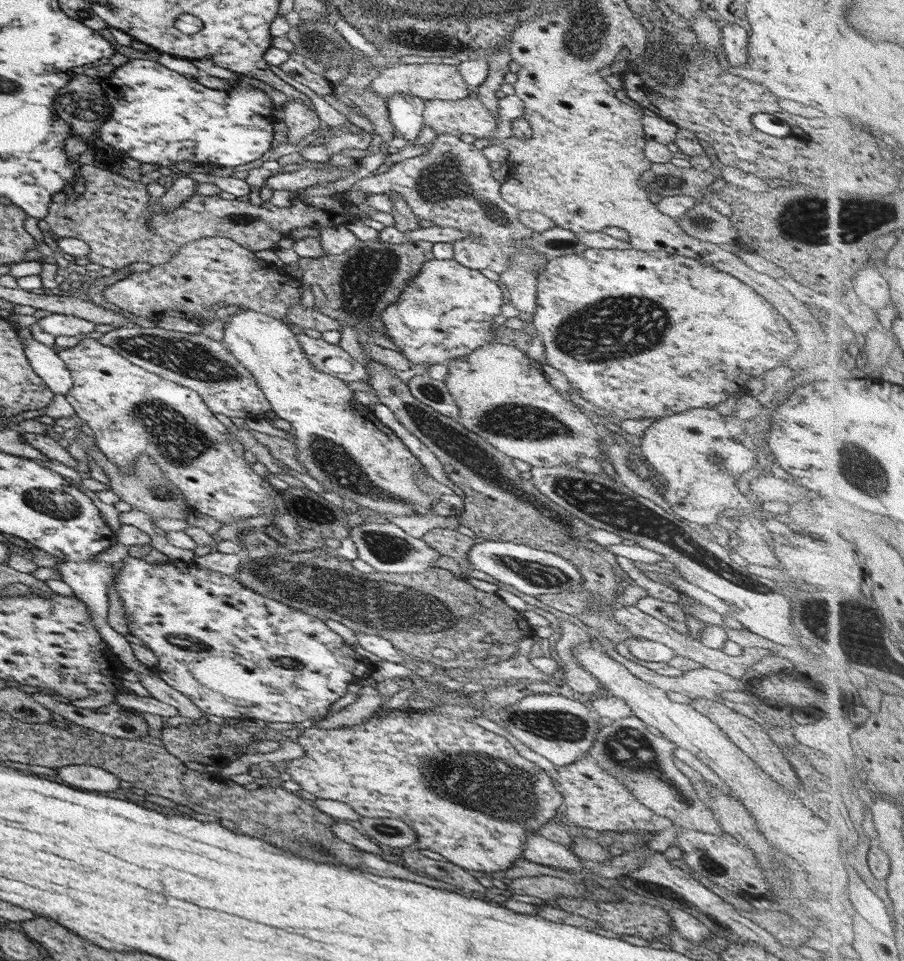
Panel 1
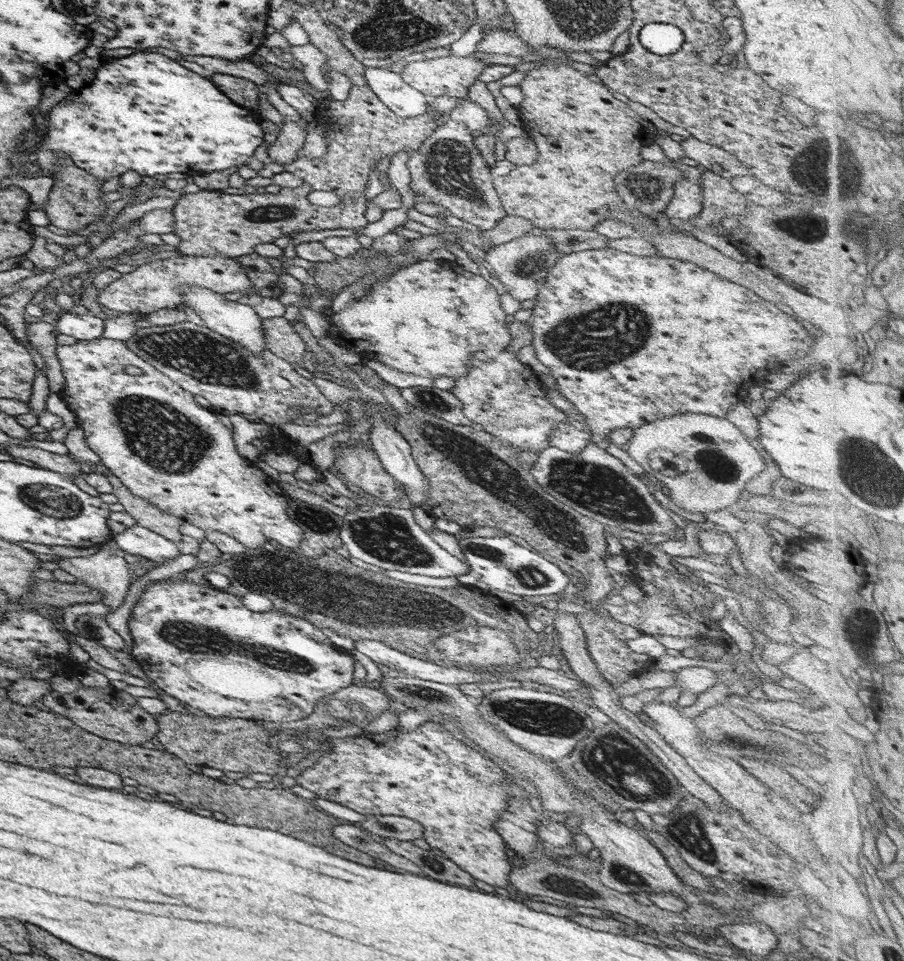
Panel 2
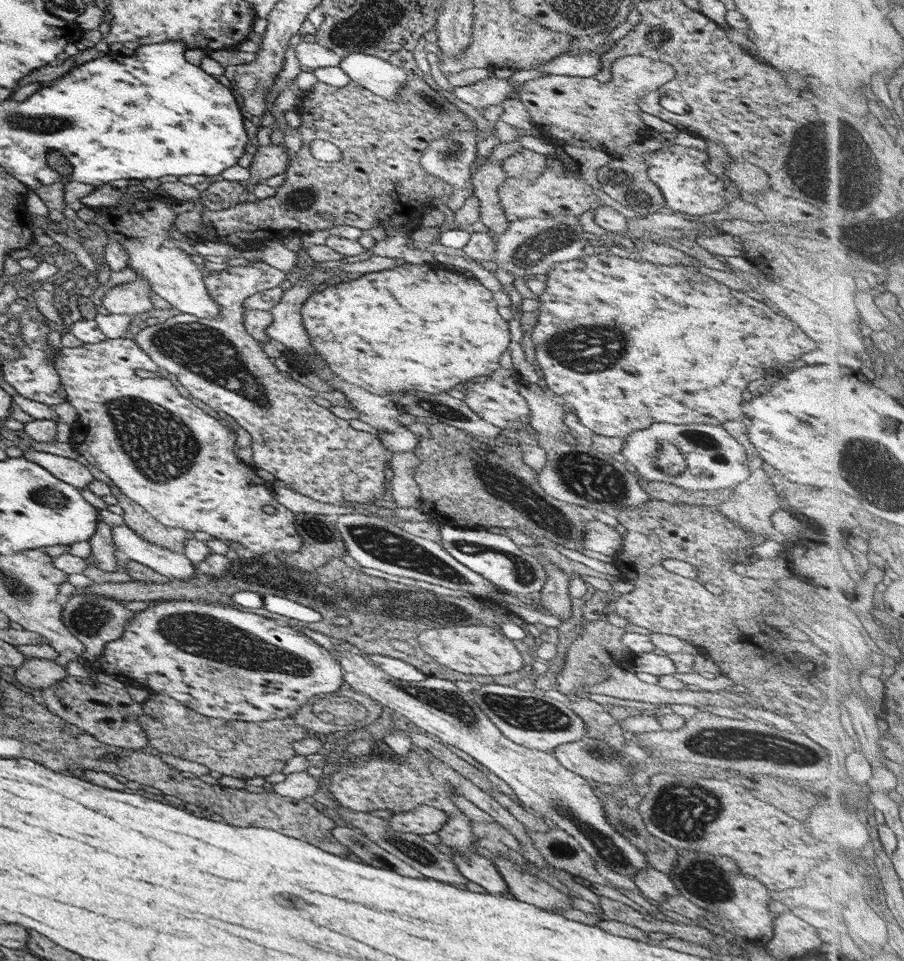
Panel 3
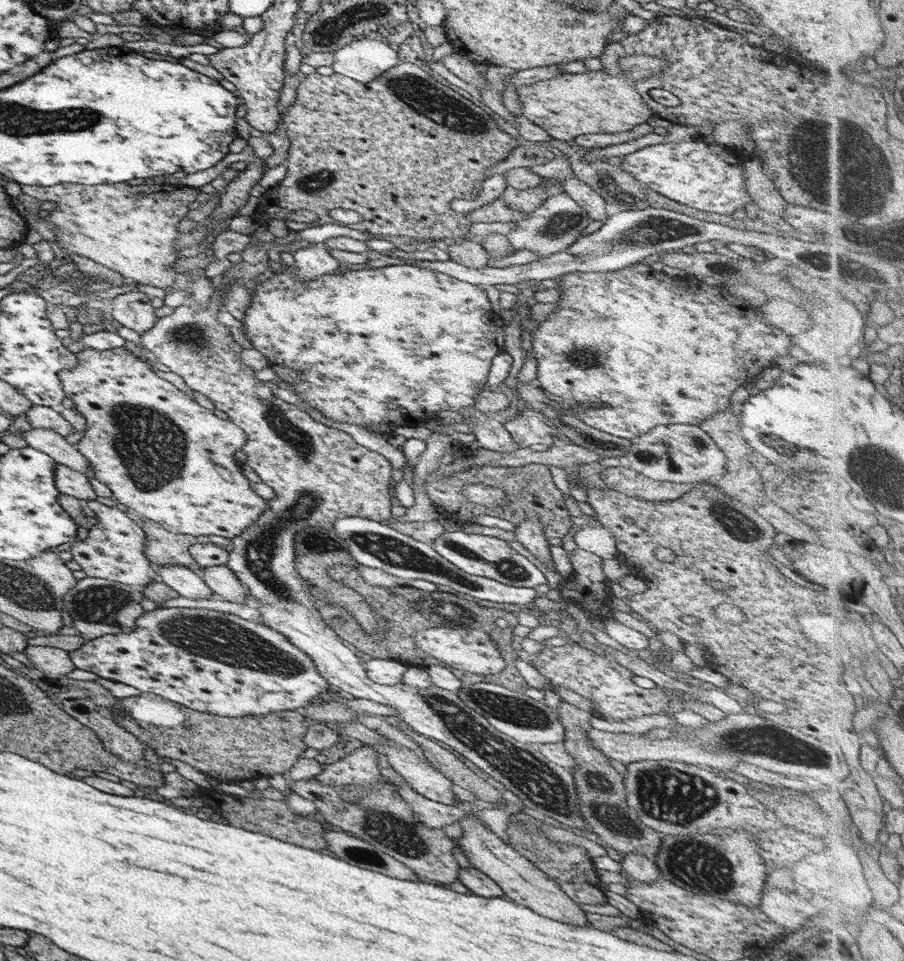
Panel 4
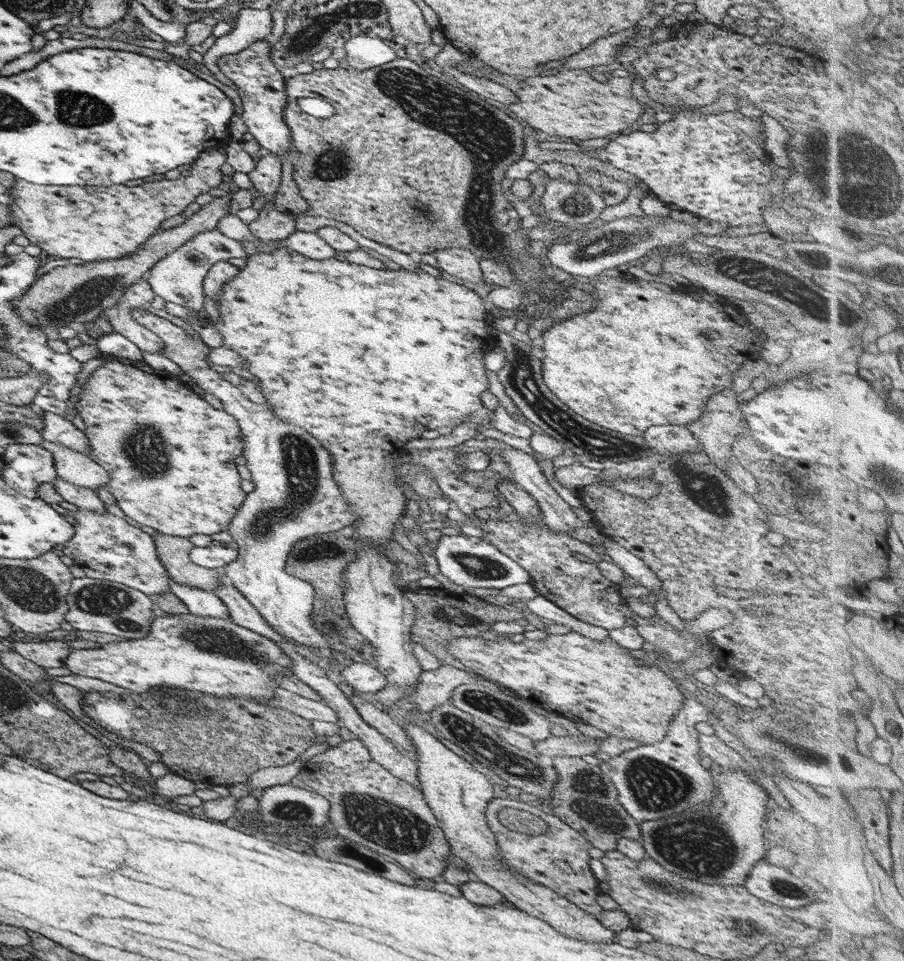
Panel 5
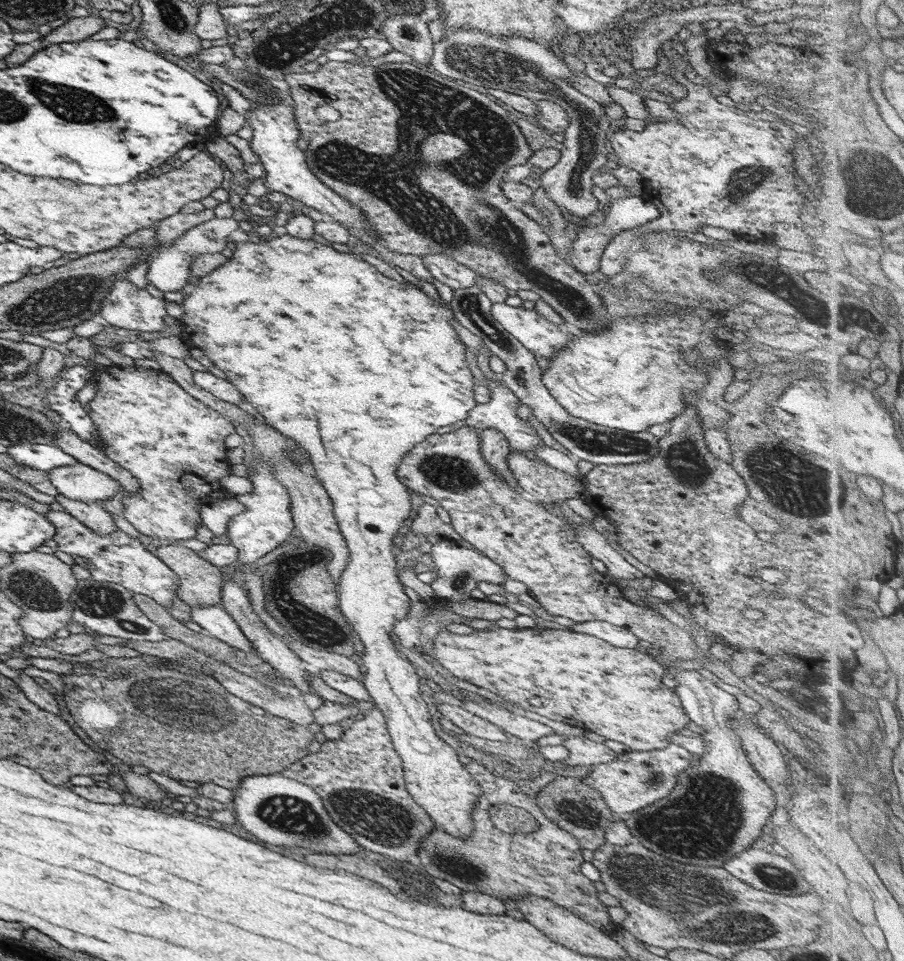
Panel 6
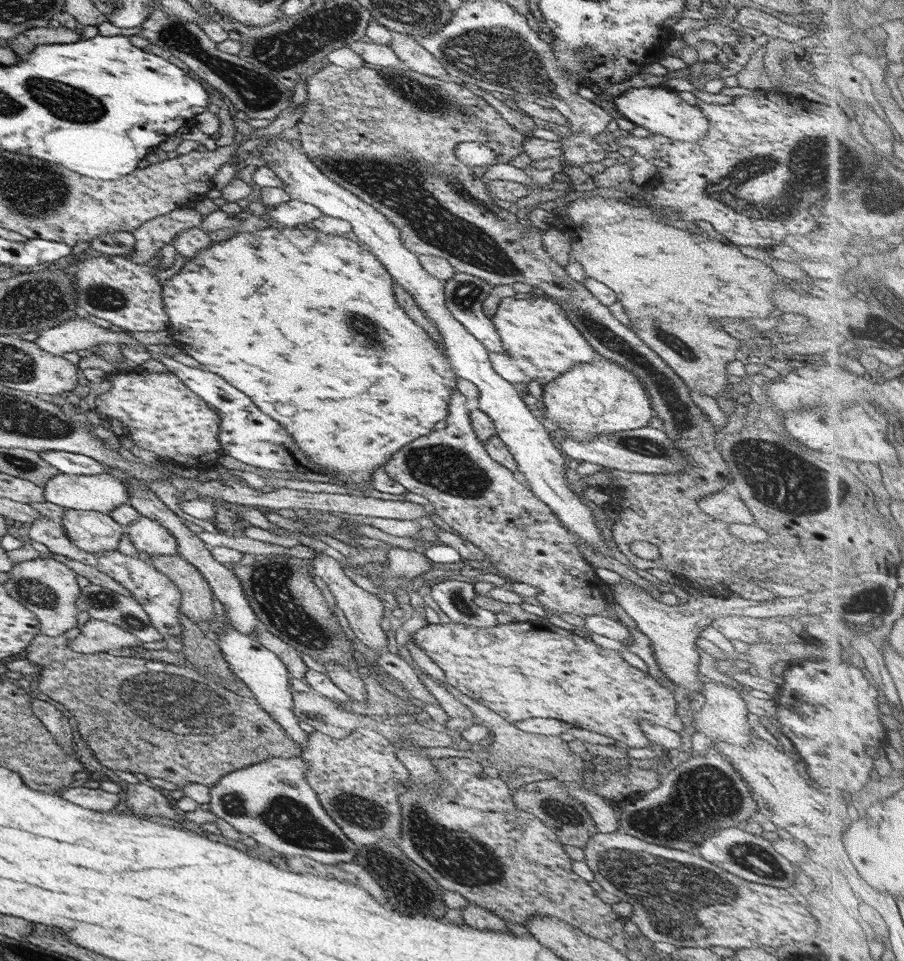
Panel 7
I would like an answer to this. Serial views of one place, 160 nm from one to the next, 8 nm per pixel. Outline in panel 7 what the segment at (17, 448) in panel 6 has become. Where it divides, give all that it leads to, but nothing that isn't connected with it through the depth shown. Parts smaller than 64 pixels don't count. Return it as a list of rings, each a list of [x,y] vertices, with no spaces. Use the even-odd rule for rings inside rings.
[[[47,450],[39,452],[39,456],[59,472],[65,474],[75,474],[79,476],[91,476],[93,474],[107,474],[106,465],[93,460],[82,454],[70,452]]]

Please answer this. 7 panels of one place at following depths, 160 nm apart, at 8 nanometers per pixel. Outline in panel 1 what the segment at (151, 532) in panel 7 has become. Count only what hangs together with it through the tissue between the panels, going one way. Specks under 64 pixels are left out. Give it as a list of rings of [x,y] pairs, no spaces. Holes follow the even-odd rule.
[[[81,338],[72,347],[58,348],[56,355],[65,363],[66,369],[69,371],[71,377],[70,387],[64,399],[71,405],[75,414],[81,418],[89,428],[91,428],[96,447],[103,453],[103,456],[105,456],[107,460],[110,460],[119,470],[130,472],[130,470],[134,468],[134,460],[136,460],[140,454],[148,456],[150,460],[157,465],[158,470],[162,472],[162,476],[165,477],[165,480],[170,482],[173,487],[177,488],[179,495],[181,495],[183,501],[187,503],[187,507],[198,515],[210,517],[222,525],[227,525],[230,522],[237,522],[246,518],[271,516],[271,526],[275,527],[277,531],[281,531],[281,534],[285,535],[288,539],[297,541],[297,538],[299,537],[299,528],[297,528],[295,517],[290,517],[285,510],[281,493],[268,485],[268,482],[263,481],[263,478],[258,476],[251,469],[251,465],[247,464],[242,457],[243,450],[241,444],[235,439],[235,437],[233,437],[234,434],[229,433],[227,428],[215,418],[213,413],[207,408],[207,405],[194,390],[191,390],[186,386],[175,384],[174,382],[169,382],[168,380],[158,377],[156,374],[139,368],[139,366],[125,360],[120,354],[117,354],[113,349],[110,349],[109,346],[101,344],[97,339]]]

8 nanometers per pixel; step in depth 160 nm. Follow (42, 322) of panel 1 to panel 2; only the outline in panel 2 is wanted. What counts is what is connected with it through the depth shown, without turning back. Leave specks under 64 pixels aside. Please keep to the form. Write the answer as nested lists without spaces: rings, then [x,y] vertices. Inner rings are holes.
[[[63,311],[63,314],[58,316],[55,330],[72,336],[76,341],[89,341],[101,336],[103,323],[101,319],[93,315],[77,315]]]

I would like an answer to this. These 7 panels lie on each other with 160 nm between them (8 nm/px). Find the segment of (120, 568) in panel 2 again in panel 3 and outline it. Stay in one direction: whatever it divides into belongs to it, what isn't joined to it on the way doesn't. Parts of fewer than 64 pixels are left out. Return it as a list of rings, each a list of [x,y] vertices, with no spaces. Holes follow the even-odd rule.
[[[97,522],[95,534],[89,538],[91,563],[86,561],[86,566],[94,567],[107,574],[119,572],[115,548],[112,540],[111,528],[103,522]]]

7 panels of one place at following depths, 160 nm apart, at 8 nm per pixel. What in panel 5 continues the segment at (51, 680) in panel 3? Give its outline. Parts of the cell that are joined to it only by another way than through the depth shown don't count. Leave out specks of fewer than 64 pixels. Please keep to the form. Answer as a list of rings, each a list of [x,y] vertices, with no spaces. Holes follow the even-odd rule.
[[[67,641],[12,642],[12,648],[27,661],[44,668],[61,668],[70,653]]]

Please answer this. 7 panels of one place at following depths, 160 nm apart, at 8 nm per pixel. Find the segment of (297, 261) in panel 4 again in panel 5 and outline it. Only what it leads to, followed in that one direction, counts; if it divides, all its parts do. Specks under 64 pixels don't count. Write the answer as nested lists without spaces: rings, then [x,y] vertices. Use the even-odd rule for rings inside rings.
[[[295,229],[281,242],[275,244],[279,247],[289,247],[291,250],[312,259],[326,259],[335,256],[333,250],[316,232]]]

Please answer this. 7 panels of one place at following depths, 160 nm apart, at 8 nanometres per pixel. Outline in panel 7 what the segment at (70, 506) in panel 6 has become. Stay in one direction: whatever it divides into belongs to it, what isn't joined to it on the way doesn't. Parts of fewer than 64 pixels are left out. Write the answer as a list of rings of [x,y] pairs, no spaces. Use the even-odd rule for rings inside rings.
[[[65,509],[61,521],[65,537],[71,540],[77,549],[87,553],[107,553],[117,549],[117,542],[125,534],[123,526],[114,522],[108,515],[89,510]]]

